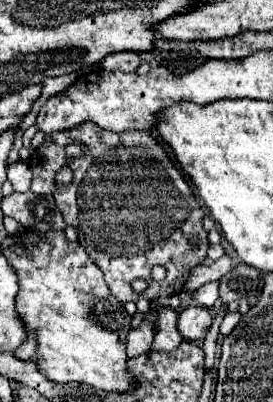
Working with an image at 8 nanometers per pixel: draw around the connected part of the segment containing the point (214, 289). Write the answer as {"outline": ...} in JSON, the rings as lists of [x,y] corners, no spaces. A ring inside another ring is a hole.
{"outline":[[[218,282],[206,284],[198,294],[192,294],[192,296],[180,294],[180,300],[182,300],[182,302],[188,302],[190,298],[192,298],[192,300],[198,300],[202,308],[212,308],[212,306],[216,304],[216,300],[218,300]]]}

